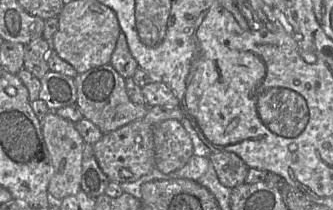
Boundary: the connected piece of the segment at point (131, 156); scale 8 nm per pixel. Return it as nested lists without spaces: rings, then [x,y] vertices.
[[[143,119],[136,120],[115,131],[103,134],[100,140],[92,145],[98,165],[110,182],[117,184],[135,182],[156,168],[153,126]]]

